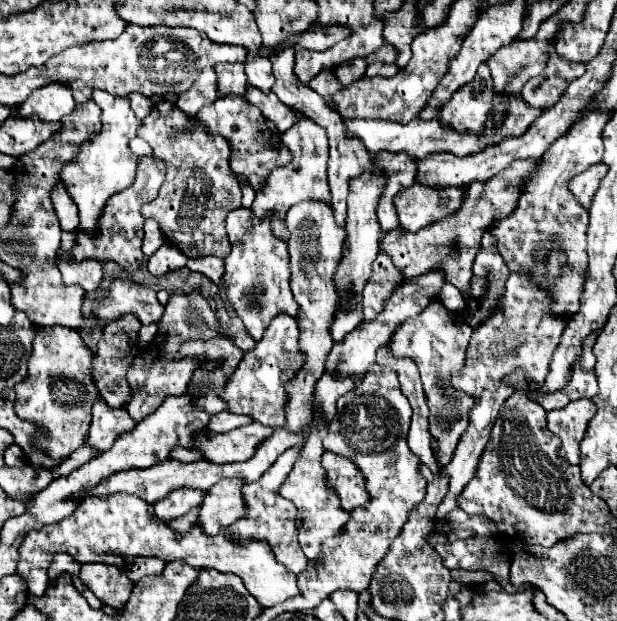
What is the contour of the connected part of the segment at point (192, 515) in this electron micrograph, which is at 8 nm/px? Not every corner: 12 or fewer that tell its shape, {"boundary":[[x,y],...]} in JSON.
{"boundary":[[199,507],[171,520],[169,528],[186,533],[197,520]]}

